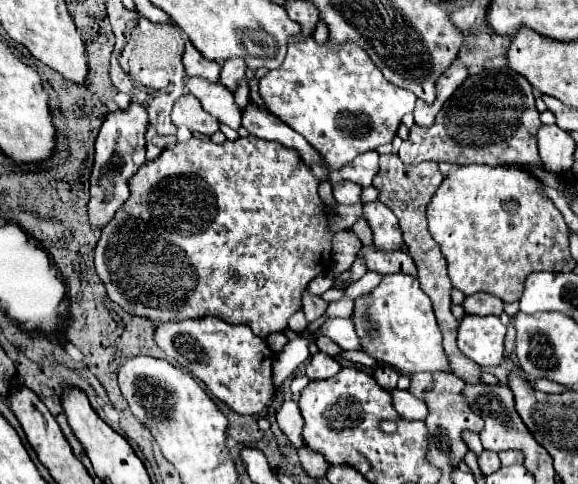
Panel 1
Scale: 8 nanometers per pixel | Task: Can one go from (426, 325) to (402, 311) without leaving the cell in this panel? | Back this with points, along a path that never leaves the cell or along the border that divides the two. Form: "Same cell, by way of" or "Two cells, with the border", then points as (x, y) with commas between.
Same cell, by way of (414, 316)

